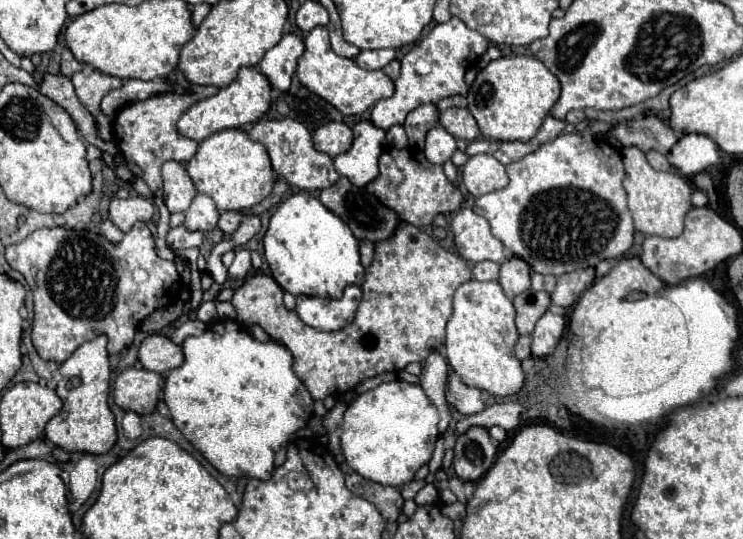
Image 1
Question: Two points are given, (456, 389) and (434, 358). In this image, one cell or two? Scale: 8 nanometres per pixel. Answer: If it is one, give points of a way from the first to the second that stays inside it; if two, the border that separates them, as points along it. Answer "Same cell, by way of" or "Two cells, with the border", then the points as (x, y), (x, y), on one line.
Two cells, with the border (451, 371), (448, 374), (448, 381), (446, 384), (446, 398), (447, 401), (450, 403), (452, 409)

